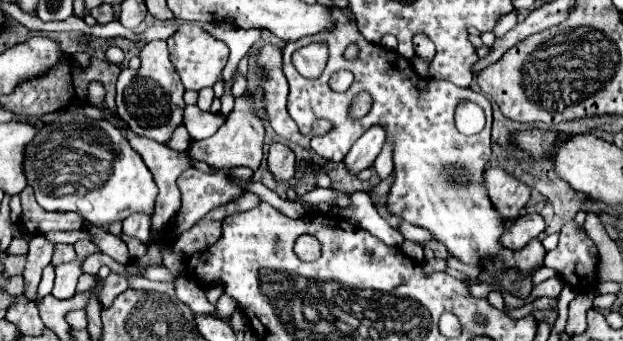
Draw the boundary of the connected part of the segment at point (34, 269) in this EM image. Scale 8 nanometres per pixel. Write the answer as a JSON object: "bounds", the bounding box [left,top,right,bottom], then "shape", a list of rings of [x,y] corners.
{"bounds":[24,237,54,289],"shape":[[[32,237],[30,241],[30,251],[28,251],[28,263],[24,269],[24,285],[38,289],[40,277],[42,277],[42,269],[52,261],[54,255],[54,243],[50,243],[46,237]]]}

